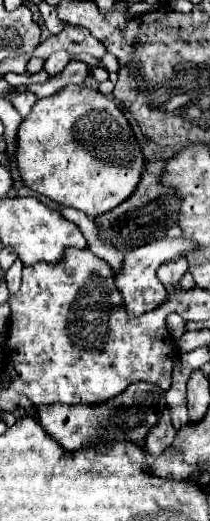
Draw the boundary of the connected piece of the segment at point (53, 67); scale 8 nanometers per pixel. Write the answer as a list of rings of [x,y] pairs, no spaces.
[[[66,51],[52,53],[52,55],[46,59],[46,63],[44,63],[44,71],[46,71],[50,77],[54,77],[54,75],[58,75],[58,73],[68,65],[68,61],[70,61],[70,55],[68,55]]]

